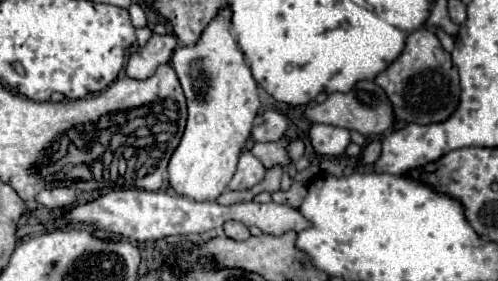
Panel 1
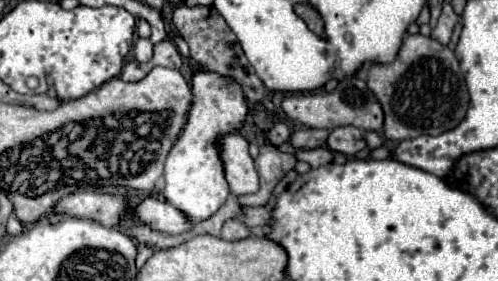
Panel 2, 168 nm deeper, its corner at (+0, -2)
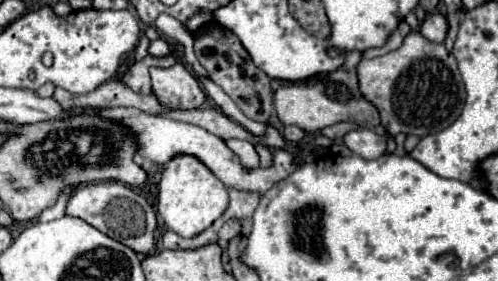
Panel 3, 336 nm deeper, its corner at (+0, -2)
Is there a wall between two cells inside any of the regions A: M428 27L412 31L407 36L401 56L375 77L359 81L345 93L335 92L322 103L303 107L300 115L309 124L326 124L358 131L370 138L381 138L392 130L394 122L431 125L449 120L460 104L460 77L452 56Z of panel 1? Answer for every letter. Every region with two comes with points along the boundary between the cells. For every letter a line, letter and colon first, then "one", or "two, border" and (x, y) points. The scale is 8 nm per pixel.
A: two, border (374, 80), (384, 92), (392, 107), (394, 121)

